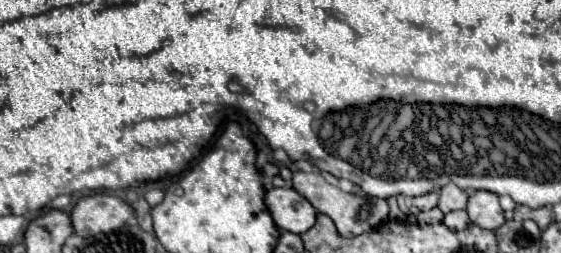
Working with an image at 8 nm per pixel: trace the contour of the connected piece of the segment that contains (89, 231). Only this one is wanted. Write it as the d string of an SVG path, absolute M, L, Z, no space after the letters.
M97 193L77 201L71 211L73 231L79 237L93 237L123 227L135 215L133 207L113 195Z

